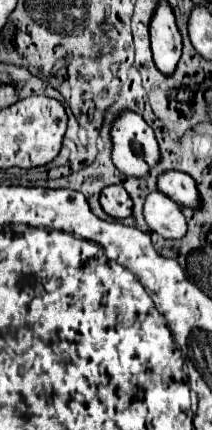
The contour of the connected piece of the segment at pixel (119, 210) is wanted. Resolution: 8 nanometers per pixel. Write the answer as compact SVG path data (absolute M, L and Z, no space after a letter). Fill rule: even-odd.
M108 186L100 194L100 204L104 212L116 220L128 218L132 214L132 198L124 190L124 186Z

